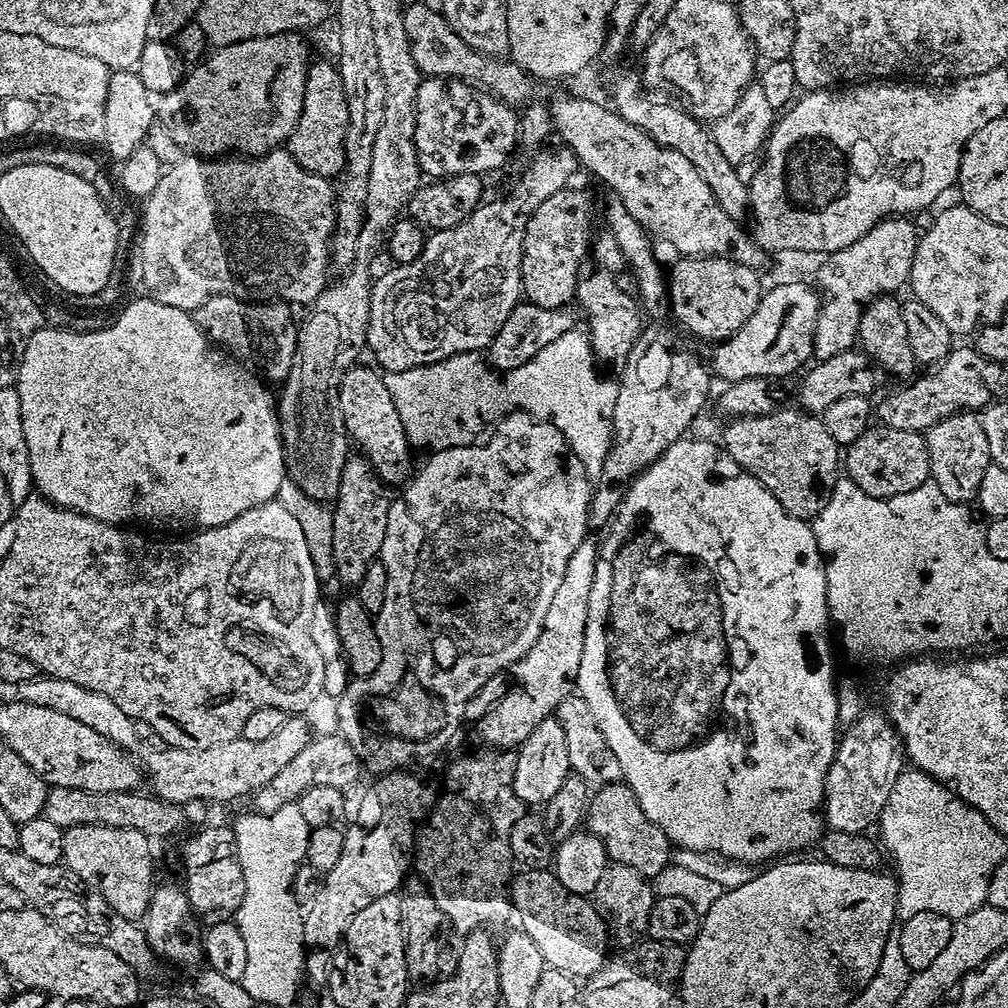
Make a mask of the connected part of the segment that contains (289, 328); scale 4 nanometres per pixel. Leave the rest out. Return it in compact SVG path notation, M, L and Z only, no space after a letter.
M223 294L206 298L206 302L196 308L194 319L205 336L233 360L239 360L265 381L283 382L296 358L298 320L292 317L292 312L283 302L249 302Z

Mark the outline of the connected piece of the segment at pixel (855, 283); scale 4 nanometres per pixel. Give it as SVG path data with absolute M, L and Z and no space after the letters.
M893 214L862 234L858 242L837 252L827 253L815 279L822 297L812 347L817 361L849 351L857 343L864 307L877 296L899 293L899 288L909 283L918 228L916 232L915 226L908 220L911 219Z

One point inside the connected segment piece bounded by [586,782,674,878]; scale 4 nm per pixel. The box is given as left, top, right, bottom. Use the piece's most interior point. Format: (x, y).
(614, 816)

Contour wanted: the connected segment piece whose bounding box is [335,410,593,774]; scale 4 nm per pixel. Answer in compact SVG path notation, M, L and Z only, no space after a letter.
M519 410L503 417L495 425L494 431L496 433L485 444L473 442L457 448L433 451L429 455L432 457L421 466L420 473L417 476L415 473L403 485L404 493L389 503L386 538L382 542L378 557L379 563L383 564L386 570L386 602L382 602L382 610L374 616L376 633L382 642L382 662L378 670L374 670L374 674L353 678L344 693L335 701L339 735L344 736L346 742L350 742L363 767L365 764L370 771L376 772L372 774L385 771L384 760L393 769L400 770L405 767L396 757L396 750L402 750L402 746L396 746L396 738L388 738L384 734L374 732L389 732L396 737L404 732L445 732L449 738L456 736L456 727L459 726L468 703L487 686L488 680L494 679L503 668L504 671L511 669L513 664L528 653L530 646L538 642L546 610L550 610L550 602L562 582L562 574L566 574L570 554L574 554L574 550L578 550L580 543L589 535L593 489L582 462L574 455L563 434L545 420L535 420L529 412Z

